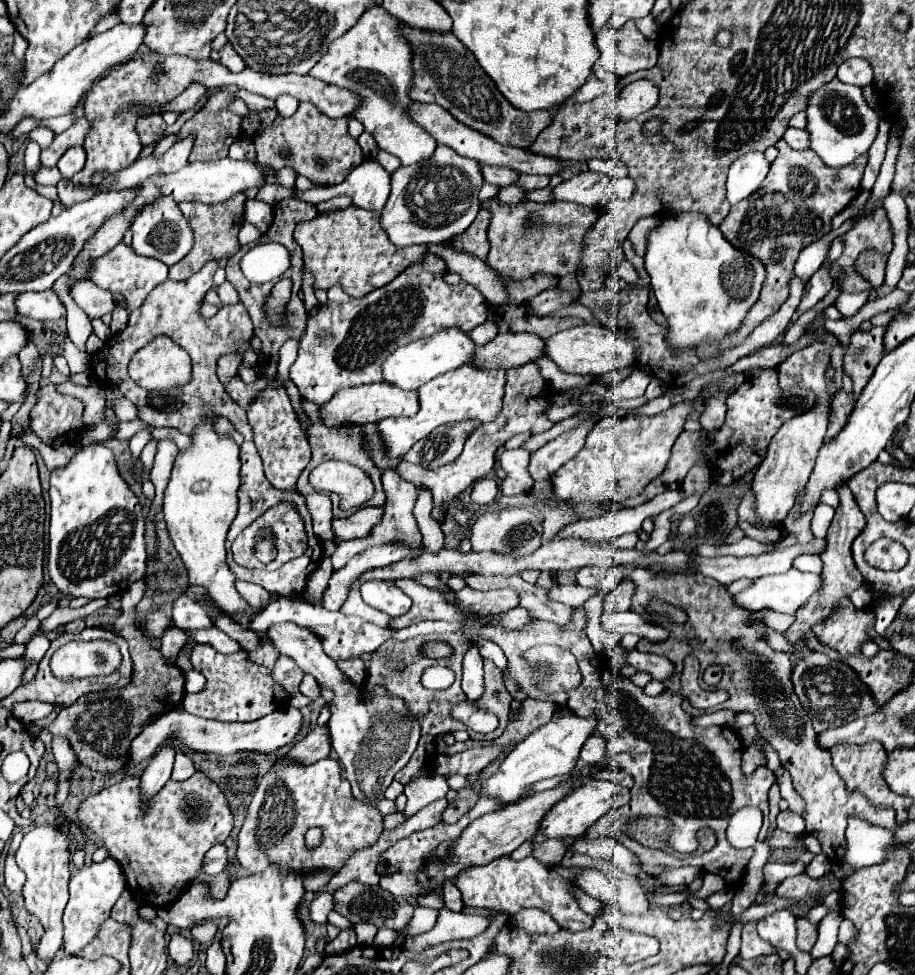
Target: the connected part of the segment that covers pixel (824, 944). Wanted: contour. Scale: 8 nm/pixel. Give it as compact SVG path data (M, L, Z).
M830 911L822 921L820 921L820 935L818 941L814 945L814 949L810 951L810 955L816 957L824 957L824 955L832 955L834 947L836 947L836 937L838 937L838 927L842 923L842 915L840 911Z

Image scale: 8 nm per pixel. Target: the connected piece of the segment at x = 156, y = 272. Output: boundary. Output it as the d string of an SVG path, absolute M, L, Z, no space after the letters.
M124 241L120 243L120 247L114 247L108 255L104 255L104 259L96 263L96 271L92 271L92 281L102 289L112 291L116 299L124 299L124 303L128 303L128 311L140 307L146 295L166 279L168 279L168 267L164 263L156 259L142 259L132 251L132 247L126 247Z

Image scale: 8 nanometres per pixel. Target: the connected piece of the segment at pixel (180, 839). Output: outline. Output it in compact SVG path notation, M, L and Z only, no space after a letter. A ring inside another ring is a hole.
M196 771L188 781L168 781L164 789L152 799L150 809L142 811L142 799L138 791L138 777L128 777L92 797L88 797L78 811L78 819L82 825L90 827L110 851L110 857L116 859L126 875L126 883L130 891L142 903L152 905L168 905L178 891L182 891L192 879L202 879L210 883L212 895L216 899L224 899L230 875L198 875L204 853L224 843L232 829L232 811L226 805L226 799L216 783L206 779L204 773ZM172 883L170 895L160 895L158 887Z

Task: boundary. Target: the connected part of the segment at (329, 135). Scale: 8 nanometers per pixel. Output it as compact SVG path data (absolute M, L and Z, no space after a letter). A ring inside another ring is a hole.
M300 103L292 117L278 115L272 125L268 125L264 131L260 131L260 135L256 135L254 145L262 163L270 163L274 167L284 167L284 163L288 163L288 167L305 175L310 181L314 181L314 185L320 187L342 183L348 173L366 159L358 141L348 135L348 119L330 119L312 103ZM284 151L290 151L288 159L282 157ZM316 157L324 159L322 169L316 167Z

